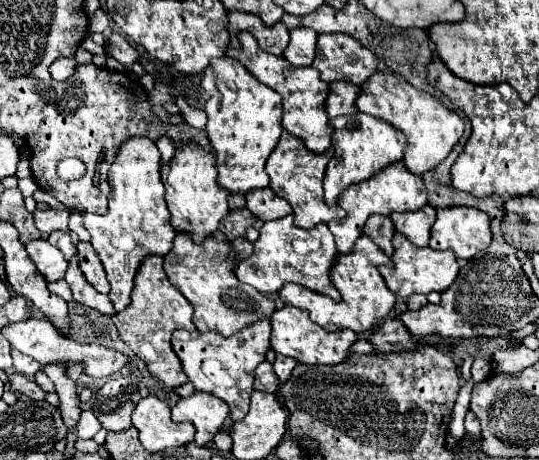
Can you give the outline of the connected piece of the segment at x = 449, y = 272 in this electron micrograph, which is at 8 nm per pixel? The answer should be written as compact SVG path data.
M395 233L393 237L393 247L395 253L391 255L393 265L379 265L379 271L387 283L387 287L401 297L409 297L413 293L431 293L431 291L439 291L443 293L457 277L459 273L459 265L455 259L453 251L435 251L431 247L415 247L403 233Z

